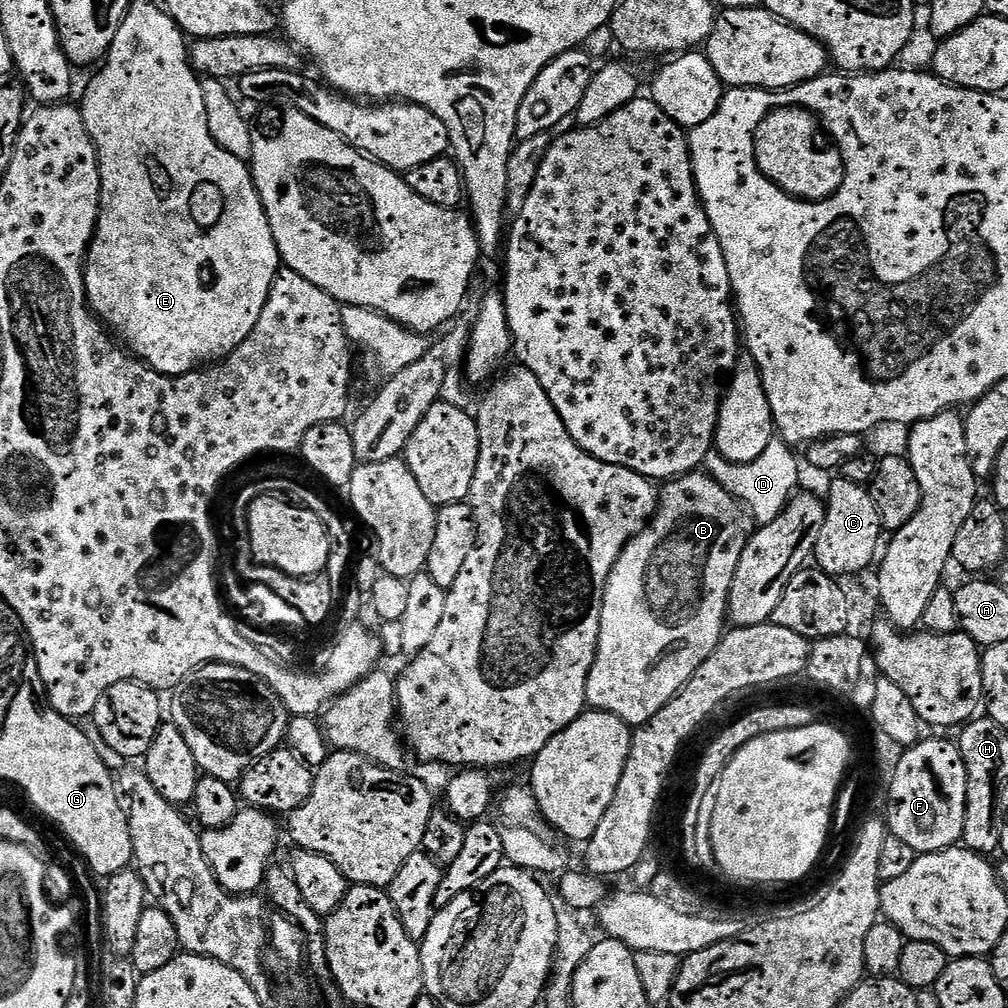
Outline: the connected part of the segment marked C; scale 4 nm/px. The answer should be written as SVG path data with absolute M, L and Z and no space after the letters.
M836 478L828 488L828 496L826 495L822 534L818 534L814 553L815 567L823 570L827 576L837 578L864 572L871 566L872 559L874 564L881 551L880 536L882 537L882 525L871 491L865 485Z

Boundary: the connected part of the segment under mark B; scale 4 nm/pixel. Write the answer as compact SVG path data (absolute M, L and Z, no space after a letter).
M697 470L687 472L684 476L678 476L675 480L669 480L659 489L656 513L648 521L648 525L634 537L622 550L610 578L606 582L604 601L602 602L602 622L598 636L598 650L594 658L594 666L590 670L590 678L586 682L587 707L598 712L609 712L629 726L639 726L650 722L658 710L681 692L690 682L692 675L710 658L710 654L720 645L720 637L726 631L726 617L728 615L728 595L730 586L734 582L734 574L738 570L738 558L742 558L742 550L746 550L750 535L750 517L743 504L734 499L727 490L708 475L707 471Z

